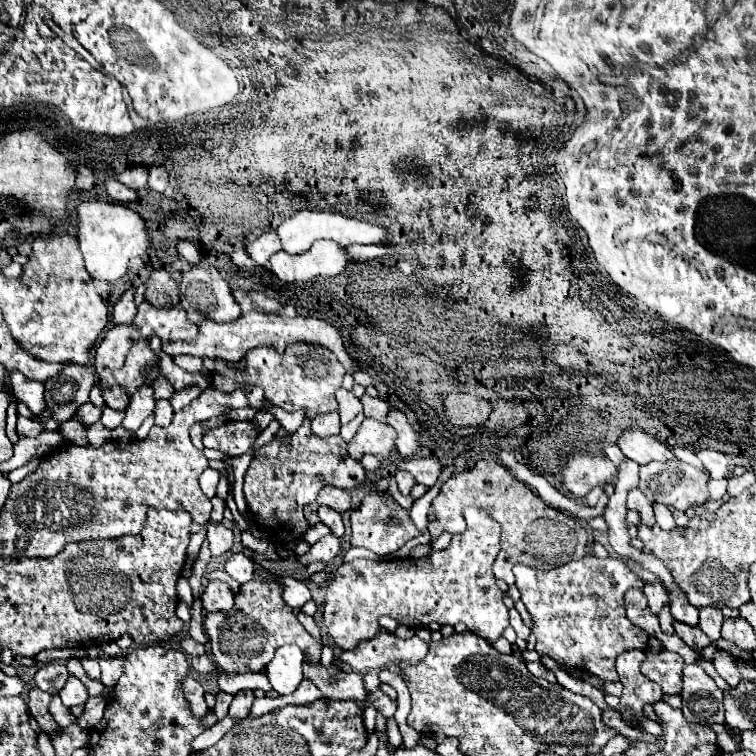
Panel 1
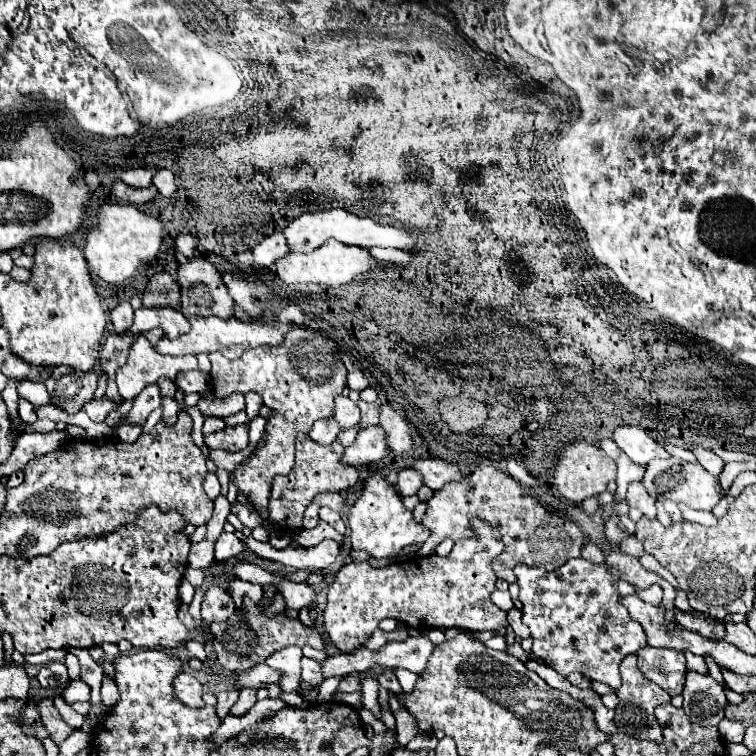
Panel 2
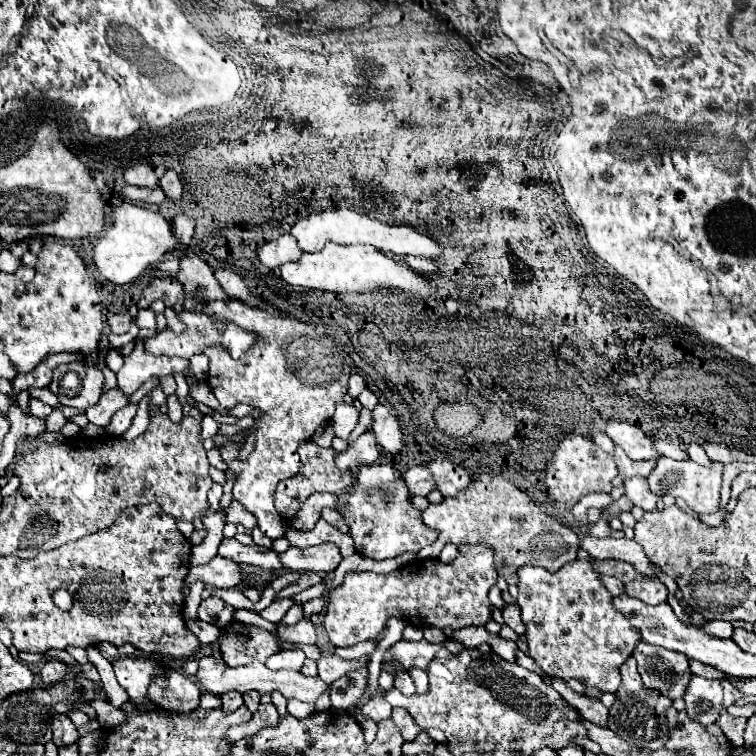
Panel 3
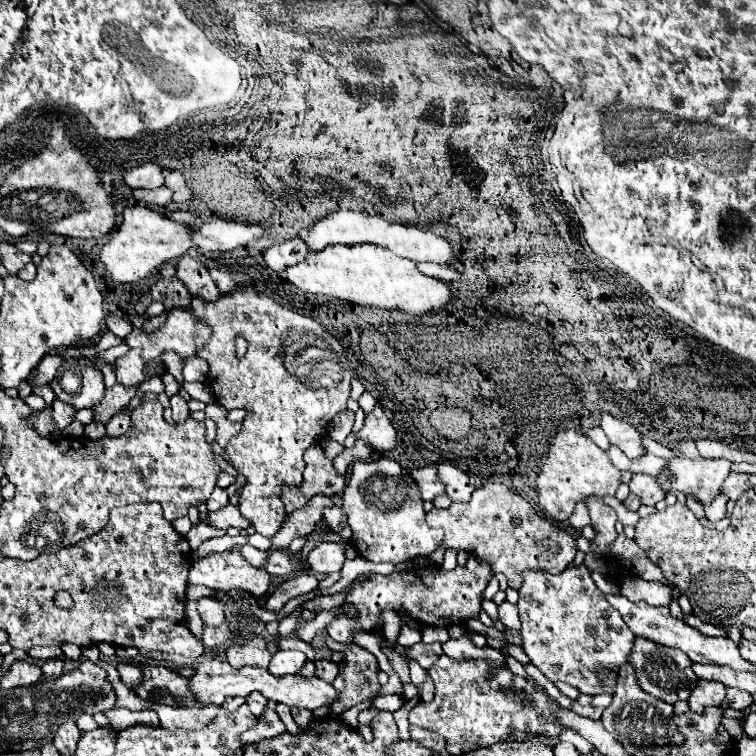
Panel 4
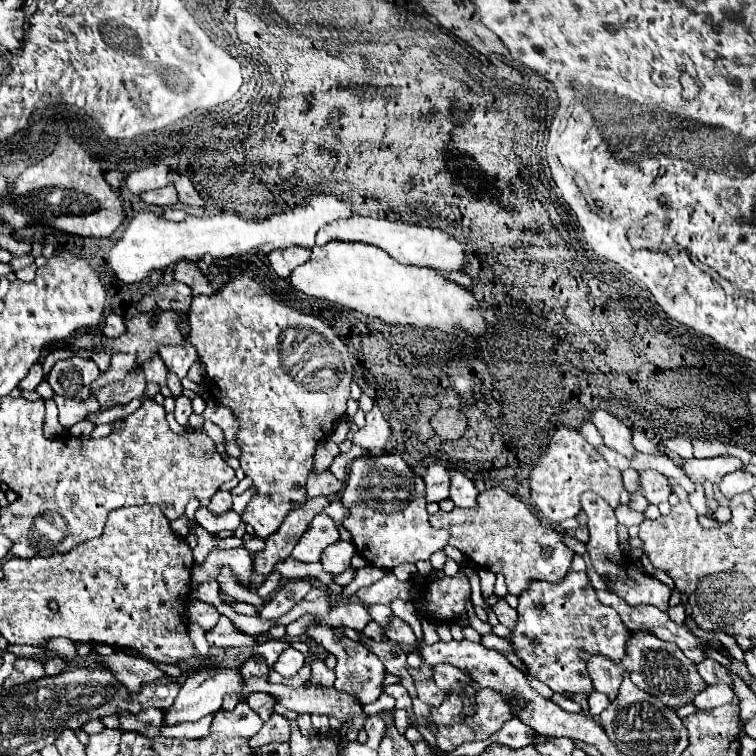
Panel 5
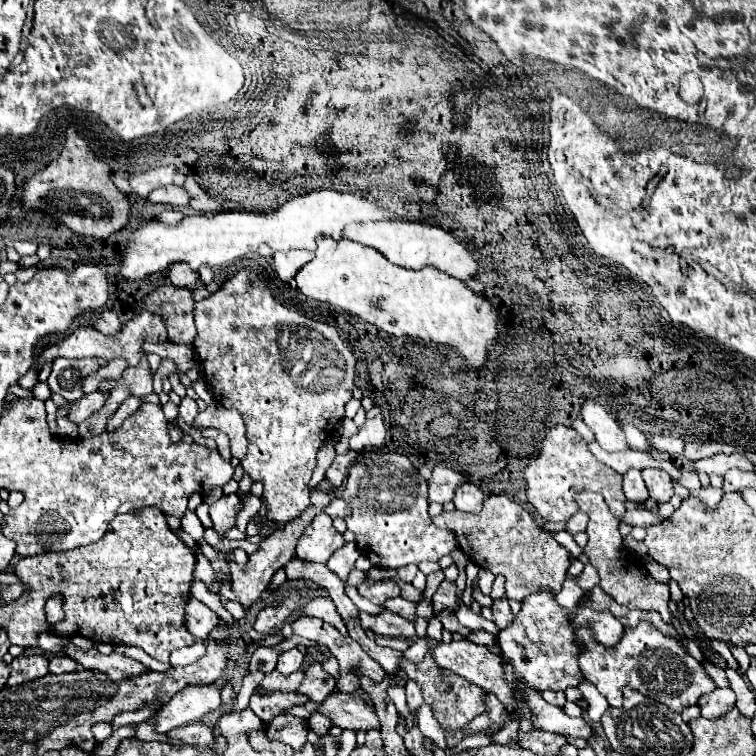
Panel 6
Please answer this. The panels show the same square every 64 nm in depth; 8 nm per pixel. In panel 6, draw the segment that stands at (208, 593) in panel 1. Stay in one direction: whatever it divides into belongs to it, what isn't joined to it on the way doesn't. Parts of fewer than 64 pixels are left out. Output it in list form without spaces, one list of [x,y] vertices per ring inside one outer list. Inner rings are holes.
[[[196,598],[188,600],[186,614],[184,614],[184,626],[186,626],[186,630],[192,636],[204,638],[204,636],[208,636],[208,632],[212,632],[212,628],[216,624],[218,624],[216,612],[212,612],[208,606],[204,606],[202,602],[198,602]]]

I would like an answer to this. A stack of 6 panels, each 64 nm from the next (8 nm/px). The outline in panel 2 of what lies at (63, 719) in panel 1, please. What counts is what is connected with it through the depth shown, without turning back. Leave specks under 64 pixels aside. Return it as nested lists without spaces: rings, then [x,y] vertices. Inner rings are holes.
[[[56,700],[56,708],[62,712],[64,720],[72,726],[72,728],[80,728],[84,722],[84,714],[78,714],[76,710],[72,710],[64,700]]]

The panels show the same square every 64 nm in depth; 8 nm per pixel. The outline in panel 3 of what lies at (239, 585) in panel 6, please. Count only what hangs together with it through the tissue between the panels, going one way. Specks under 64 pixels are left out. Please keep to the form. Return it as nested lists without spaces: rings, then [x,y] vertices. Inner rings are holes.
[[[312,494],[304,506],[296,512],[296,516],[290,520],[290,528],[294,530],[312,530],[312,526],[318,522],[320,518],[320,510],[322,508],[336,508],[336,500],[338,496],[334,494]]]

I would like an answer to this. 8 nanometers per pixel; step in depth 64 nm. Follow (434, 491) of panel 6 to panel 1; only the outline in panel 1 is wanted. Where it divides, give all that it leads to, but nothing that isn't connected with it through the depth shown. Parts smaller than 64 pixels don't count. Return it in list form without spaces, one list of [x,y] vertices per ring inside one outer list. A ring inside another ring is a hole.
[[[398,470],[398,472],[396,472],[396,484],[398,484],[398,490],[400,490],[404,496],[408,496],[410,490],[412,490],[412,486],[416,484],[416,480],[414,480],[414,476],[412,476],[410,472]]]

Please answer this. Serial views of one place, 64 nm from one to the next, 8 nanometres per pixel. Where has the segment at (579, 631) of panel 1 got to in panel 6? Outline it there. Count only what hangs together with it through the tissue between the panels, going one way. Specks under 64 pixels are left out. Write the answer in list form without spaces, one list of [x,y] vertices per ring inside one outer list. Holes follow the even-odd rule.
[[[538,592],[528,596],[514,622],[498,634],[498,644],[506,664],[506,680],[520,680],[522,684],[526,684],[528,688],[532,686],[538,692],[558,692],[566,690],[568,686],[578,686],[578,682],[584,680],[584,676],[578,668],[580,650],[574,644],[574,630],[580,626],[592,628],[596,642],[604,646],[618,644],[624,632],[624,626],[614,616],[610,616],[610,612],[600,614],[588,608],[578,608],[578,614],[574,618],[566,618],[566,610],[556,604],[550,592]]]

